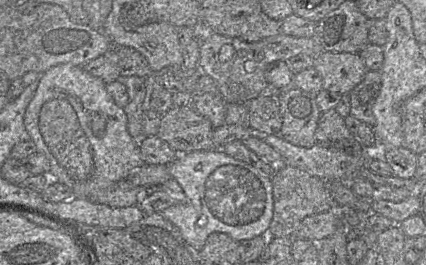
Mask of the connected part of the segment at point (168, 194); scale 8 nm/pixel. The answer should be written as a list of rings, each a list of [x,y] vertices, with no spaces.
[[[173,178],[158,188],[151,188],[137,206],[145,215],[162,213],[168,207],[186,204],[187,197],[180,184]]]

